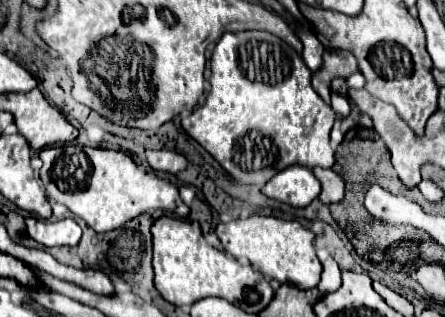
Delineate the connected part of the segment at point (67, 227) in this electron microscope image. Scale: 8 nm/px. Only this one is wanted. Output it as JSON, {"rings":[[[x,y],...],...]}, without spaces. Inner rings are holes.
{"rings":[[[36,217],[26,219],[28,233],[34,241],[38,241],[44,247],[58,247],[58,245],[78,245],[82,229],[74,219],[62,219],[56,223],[44,223]]]}

